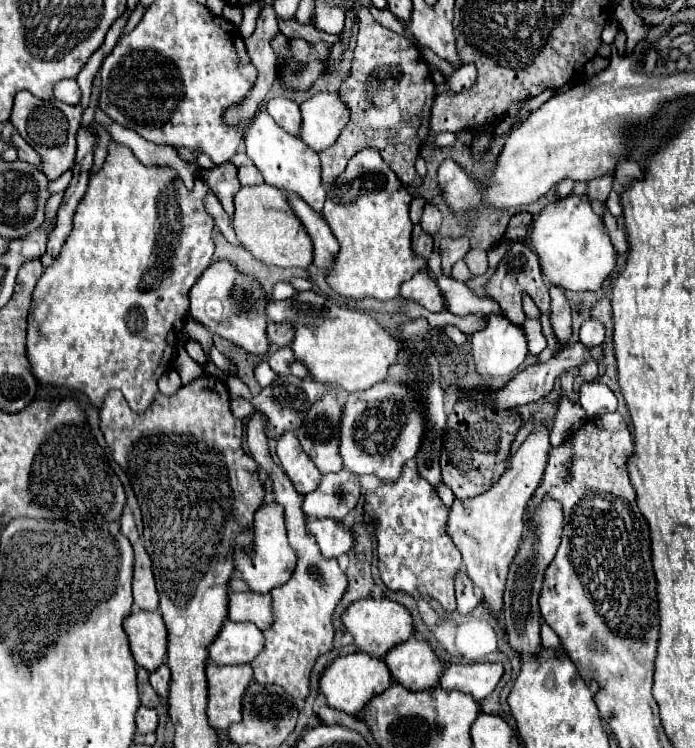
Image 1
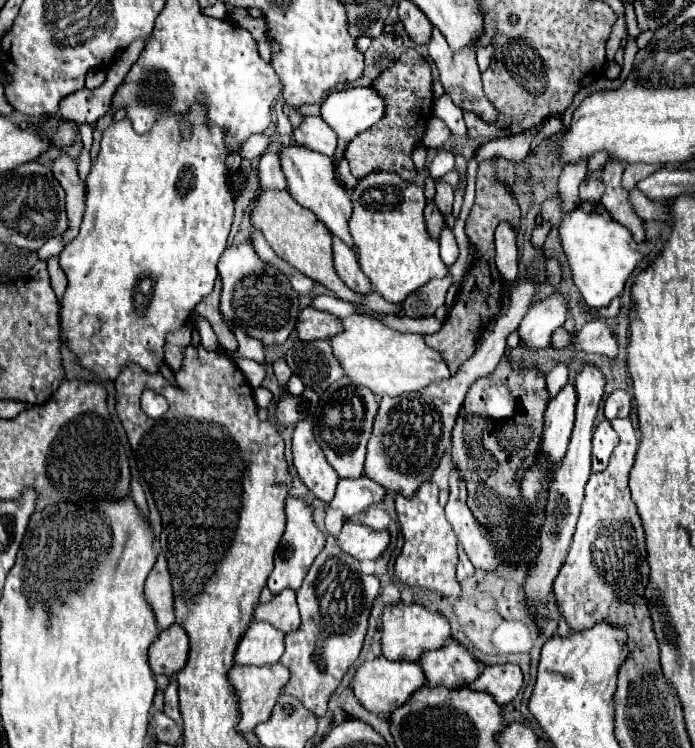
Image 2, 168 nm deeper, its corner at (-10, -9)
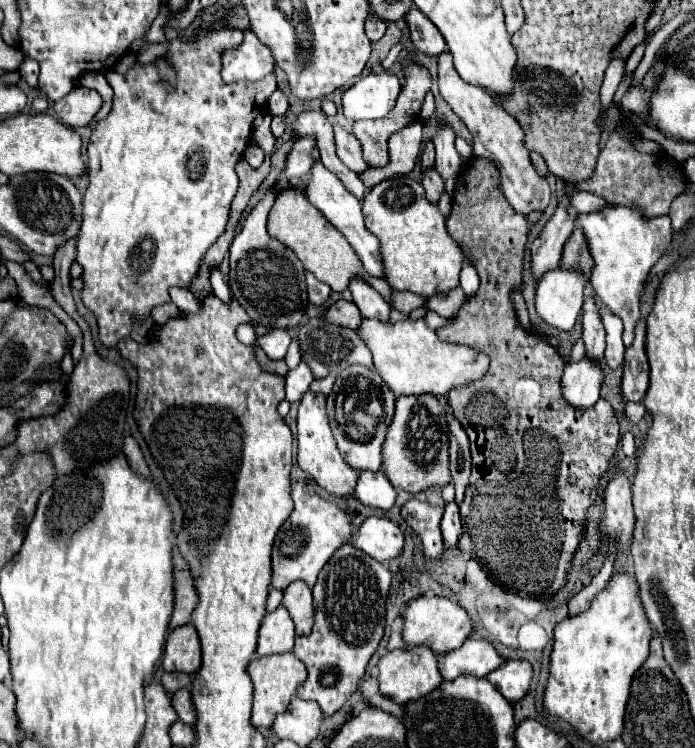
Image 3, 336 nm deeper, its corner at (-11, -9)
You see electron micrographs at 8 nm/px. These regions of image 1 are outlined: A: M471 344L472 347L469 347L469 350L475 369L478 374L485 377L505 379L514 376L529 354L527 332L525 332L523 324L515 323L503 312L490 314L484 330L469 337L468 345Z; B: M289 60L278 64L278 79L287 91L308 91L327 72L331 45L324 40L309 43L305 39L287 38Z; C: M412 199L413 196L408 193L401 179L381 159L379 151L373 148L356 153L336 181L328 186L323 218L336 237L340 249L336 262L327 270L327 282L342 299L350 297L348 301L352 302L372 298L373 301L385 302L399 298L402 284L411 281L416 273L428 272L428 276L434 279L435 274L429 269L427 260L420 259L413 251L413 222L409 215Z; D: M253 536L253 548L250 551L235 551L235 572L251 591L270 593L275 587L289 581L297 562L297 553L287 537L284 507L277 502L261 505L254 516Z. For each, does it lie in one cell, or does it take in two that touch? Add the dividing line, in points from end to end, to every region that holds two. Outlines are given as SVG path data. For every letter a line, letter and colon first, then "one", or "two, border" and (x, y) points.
A: one
B: one
C: one
D: one

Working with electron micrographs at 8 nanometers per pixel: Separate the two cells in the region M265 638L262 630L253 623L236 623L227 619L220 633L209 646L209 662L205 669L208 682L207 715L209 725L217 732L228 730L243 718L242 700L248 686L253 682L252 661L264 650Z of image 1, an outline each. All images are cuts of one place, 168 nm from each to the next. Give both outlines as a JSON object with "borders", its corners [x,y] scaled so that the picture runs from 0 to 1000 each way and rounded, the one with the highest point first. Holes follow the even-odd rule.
{"borders":[[[[327,828],[317,846],[301,864],[301,885],[309,889],[350,889],[363,884],[380,869],[377,842],[364,833],[340,833]]],[[[298,885],[298,956],[301,969],[312,979],[328,976],[350,960],[348,936],[364,912],[361,888],[309,889]]]]}

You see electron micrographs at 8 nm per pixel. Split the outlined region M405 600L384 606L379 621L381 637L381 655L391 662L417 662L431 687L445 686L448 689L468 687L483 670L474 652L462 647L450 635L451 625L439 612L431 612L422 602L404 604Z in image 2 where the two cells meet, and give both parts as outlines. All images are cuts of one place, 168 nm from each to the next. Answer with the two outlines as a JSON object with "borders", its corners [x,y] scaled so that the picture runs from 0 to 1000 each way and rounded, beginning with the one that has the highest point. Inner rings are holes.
{"borders":[[[[583,802],[553,810],[545,830],[548,852],[548,876],[563,885],[587,884],[600,885],[612,870],[635,866],[649,849],[649,836],[643,826],[632,818],[620,818],[607,805],[581,807]]],[[[650,852],[635,866],[606,874],[600,888],[607,894],[613,916],[645,921],[673,918],[695,896],[682,872],[665,865]]]]}

